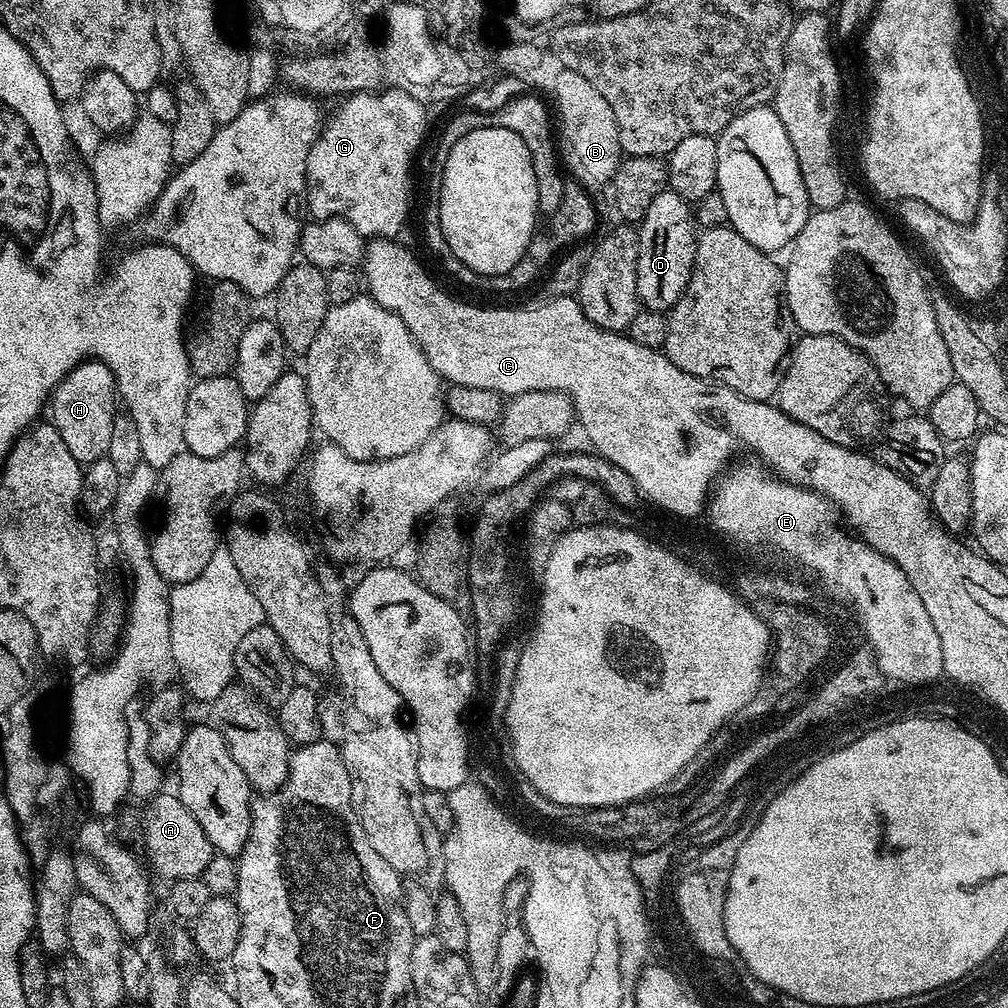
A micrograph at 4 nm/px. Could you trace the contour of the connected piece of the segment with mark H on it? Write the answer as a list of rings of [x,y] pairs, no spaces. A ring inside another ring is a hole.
[[[85,362],[79,364],[74,371],[66,374],[62,382],[50,397],[50,423],[62,434],[62,442],[66,442],[70,454],[81,464],[93,464],[98,458],[107,456],[110,446],[110,434],[114,434],[114,426],[118,419],[118,393],[116,375],[104,364]]]

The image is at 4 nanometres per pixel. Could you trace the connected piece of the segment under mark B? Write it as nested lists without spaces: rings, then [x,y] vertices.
[[[563,70],[557,73],[552,92],[556,95],[554,116],[558,121],[558,152],[563,167],[570,173],[571,179],[586,189],[611,185],[622,159],[614,110],[610,110],[610,102],[606,102],[606,98],[602,98],[602,94],[598,94],[598,90],[582,78],[582,74]]]

